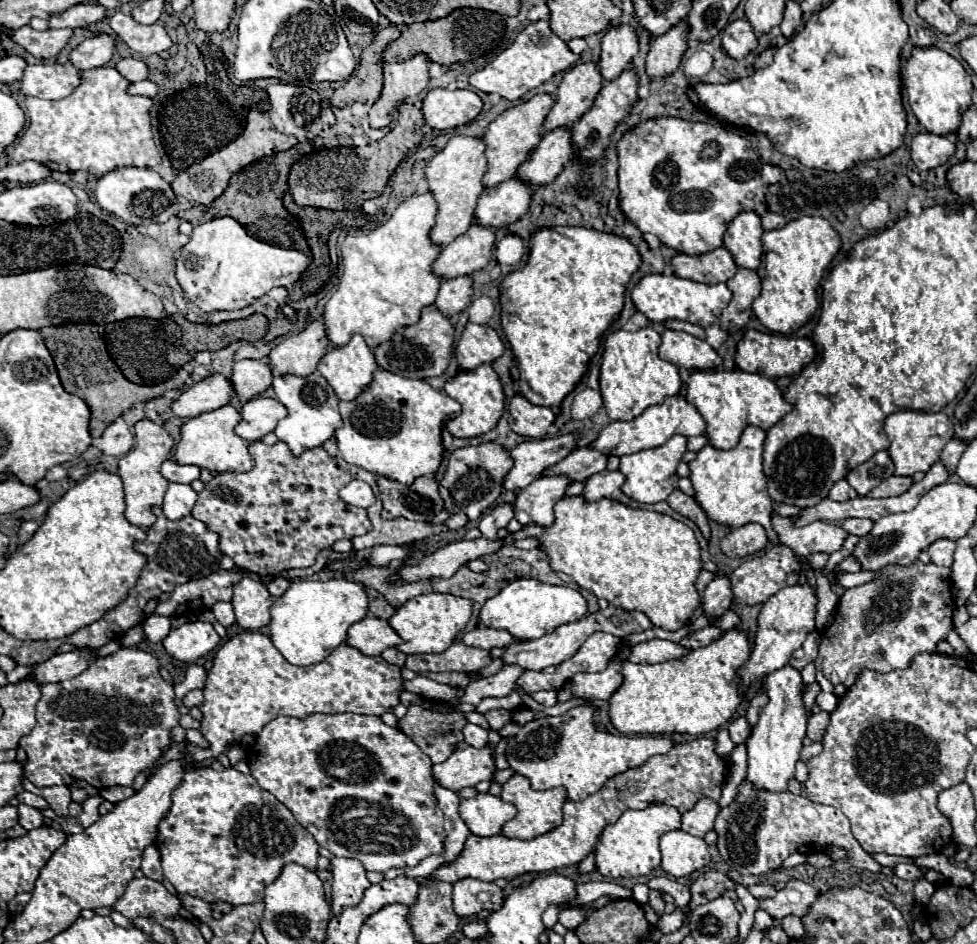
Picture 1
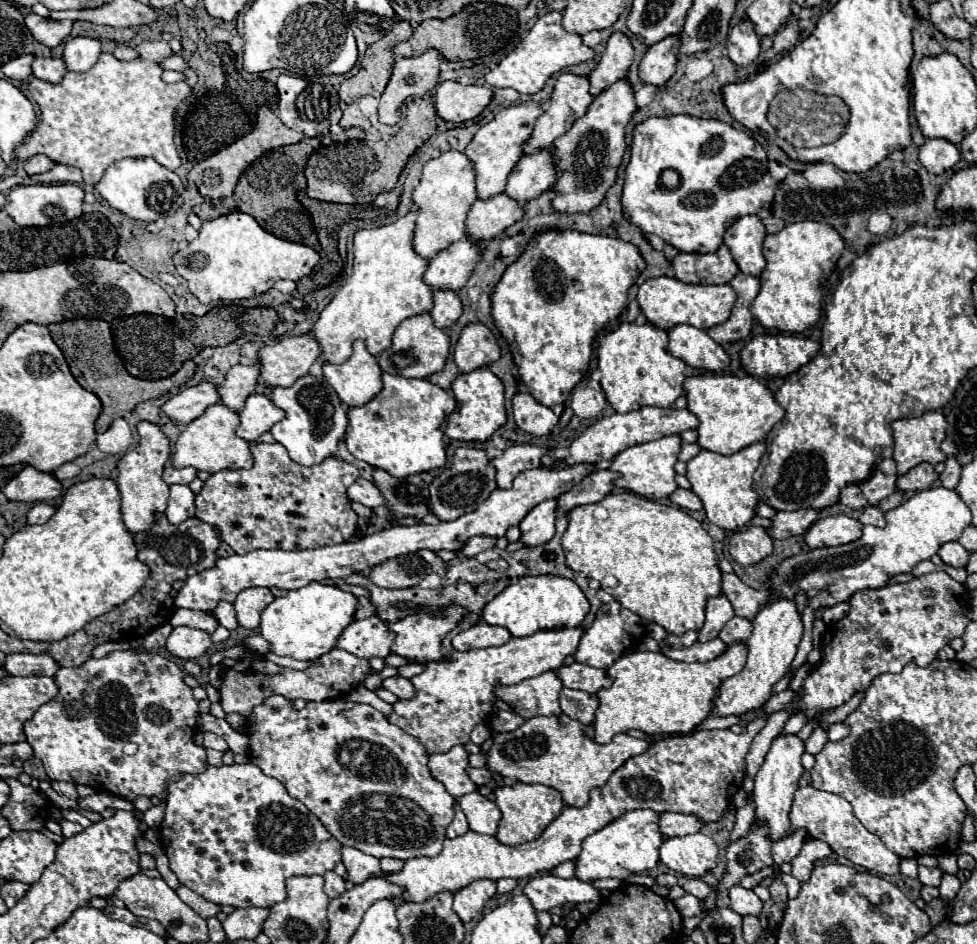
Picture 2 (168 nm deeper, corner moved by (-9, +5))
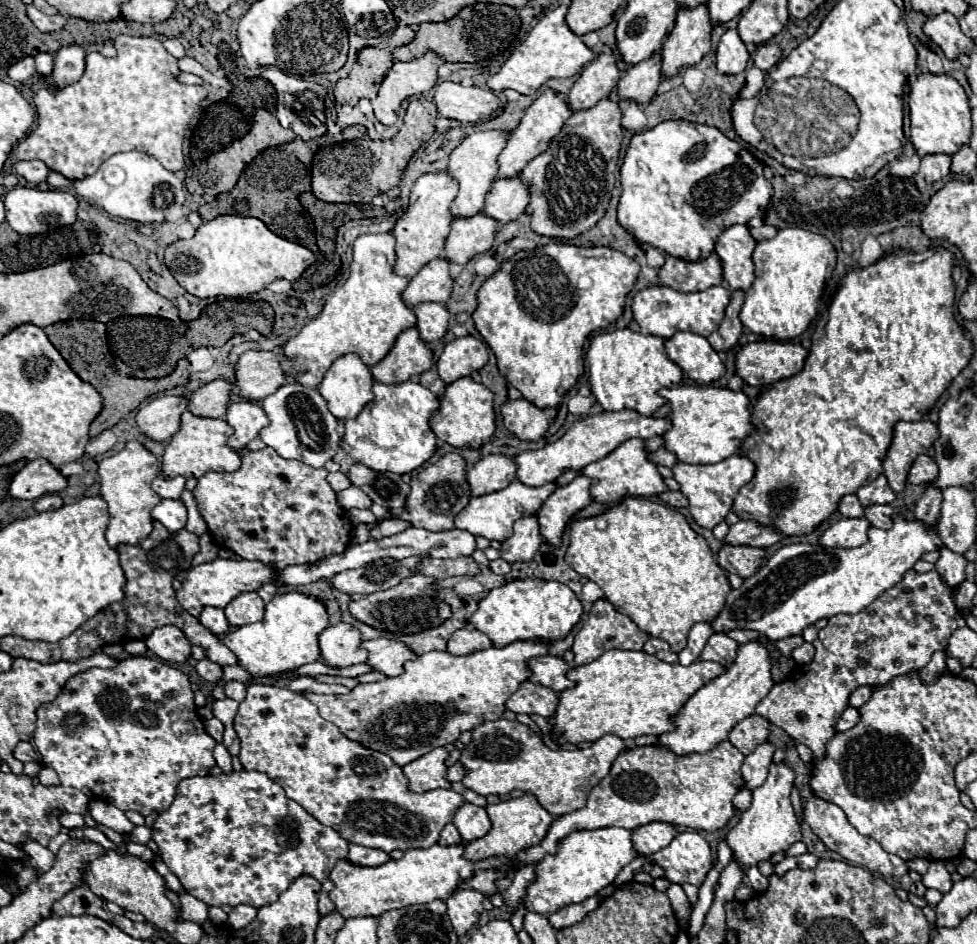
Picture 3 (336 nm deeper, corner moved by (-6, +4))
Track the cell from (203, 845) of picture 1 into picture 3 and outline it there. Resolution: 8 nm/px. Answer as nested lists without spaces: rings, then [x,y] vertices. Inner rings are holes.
[[[245,769],[239,771],[239,773],[235,771],[235,773],[231,773],[231,775],[221,773],[221,775],[217,775],[217,777],[205,775],[205,777],[189,777],[189,779],[181,781],[179,787],[177,787],[175,801],[171,803],[171,807],[169,807],[165,813],[159,815],[159,817],[155,819],[155,823],[153,823],[153,841],[159,845],[159,857],[161,857],[161,861],[169,867],[169,871],[171,871],[173,875],[177,875],[177,879],[179,879],[181,885],[183,885],[183,889],[185,889],[187,893],[191,893],[193,897],[197,897],[199,901],[203,901],[203,903],[207,903],[207,905],[215,905],[215,907],[221,907],[221,905],[231,905],[231,907],[235,907],[235,905],[241,905],[241,903],[253,905],[253,907],[269,905],[269,903],[277,901],[279,895],[285,893],[285,889],[289,889],[289,885],[291,885],[297,877],[301,877],[301,875],[309,875],[309,877],[315,877],[317,881],[325,881],[325,879],[329,877],[333,865],[335,865],[339,859],[345,859],[345,857],[347,857],[347,849],[349,849],[349,841],[347,841],[347,839],[343,839],[333,827],[321,825],[321,823],[319,823],[313,815],[309,815],[299,803],[291,801],[291,799],[285,795],[285,791],[283,791],[281,785],[277,785],[277,783],[275,783],[273,779],[269,779],[265,773],[245,771]]]

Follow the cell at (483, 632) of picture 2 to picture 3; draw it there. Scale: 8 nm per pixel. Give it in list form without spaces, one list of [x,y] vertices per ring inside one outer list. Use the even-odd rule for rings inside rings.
[[[463,627],[451,635],[451,639],[447,641],[447,651],[453,655],[469,655],[481,649],[489,649],[491,645],[493,643],[485,633],[471,627]]]

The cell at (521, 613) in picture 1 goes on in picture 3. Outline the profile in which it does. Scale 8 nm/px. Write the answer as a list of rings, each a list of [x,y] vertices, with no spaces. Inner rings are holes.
[[[515,579],[497,589],[491,589],[479,601],[479,609],[471,615],[469,623],[485,633],[495,647],[505,647],[515,641],[561,641],[579,623],[581,615],[581,601],[565,583],[545,579]]]

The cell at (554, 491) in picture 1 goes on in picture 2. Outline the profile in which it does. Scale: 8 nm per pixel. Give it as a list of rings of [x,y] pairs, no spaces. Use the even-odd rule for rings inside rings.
[[[544,500],[532,508],[526,518],[520,522],[522,536],[520,540],[526,546],[538,546],[548,542],[556,532],[556,500]]]

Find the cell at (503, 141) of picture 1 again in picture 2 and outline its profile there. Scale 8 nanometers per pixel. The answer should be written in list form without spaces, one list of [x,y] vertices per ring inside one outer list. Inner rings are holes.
[[[522,102],[510,108],[500,110],[488,124],[484,124],[472,142],[466,148],[466,156],[474,162],[476,168],[476,188],[478,198],[492,198],[504,192],[504,184],[512,168],[518,164],[522,156],[522,144],[532,136],[536,120],[542,116],[544,106],[538,102]]]

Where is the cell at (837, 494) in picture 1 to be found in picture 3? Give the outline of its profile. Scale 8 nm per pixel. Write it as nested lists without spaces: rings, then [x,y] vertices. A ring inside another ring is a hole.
[[[845,495],[845,497],[841,499],[841,503],[839,503],[839,513],[841,513],[843,517],[855,519],[855,517],[863,517],[865,509],[861,507],[857,495]]]

